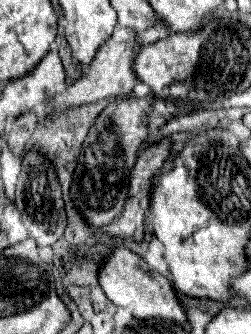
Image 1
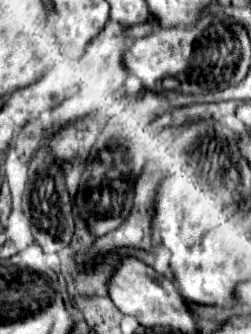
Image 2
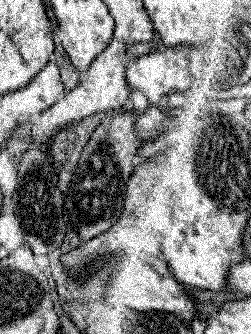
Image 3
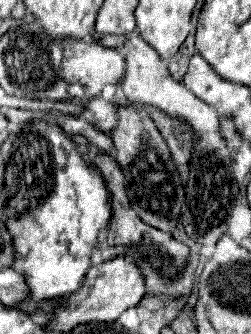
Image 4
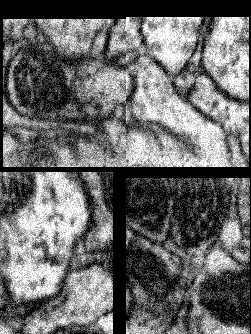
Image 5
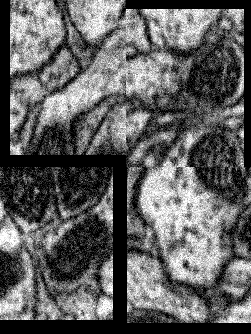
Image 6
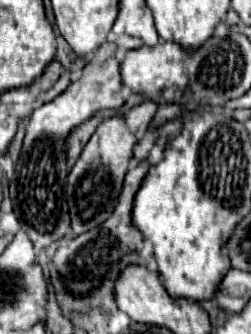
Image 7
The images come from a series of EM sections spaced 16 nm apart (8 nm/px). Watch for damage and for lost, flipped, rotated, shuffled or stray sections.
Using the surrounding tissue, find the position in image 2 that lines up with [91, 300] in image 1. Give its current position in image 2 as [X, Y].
[98, 307]

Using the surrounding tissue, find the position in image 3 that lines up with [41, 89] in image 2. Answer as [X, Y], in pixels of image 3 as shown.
[31, 92]

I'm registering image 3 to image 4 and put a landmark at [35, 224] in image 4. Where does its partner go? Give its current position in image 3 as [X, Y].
[217, 215]

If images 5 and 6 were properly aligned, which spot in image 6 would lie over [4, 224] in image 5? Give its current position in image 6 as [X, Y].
[224, 208]

